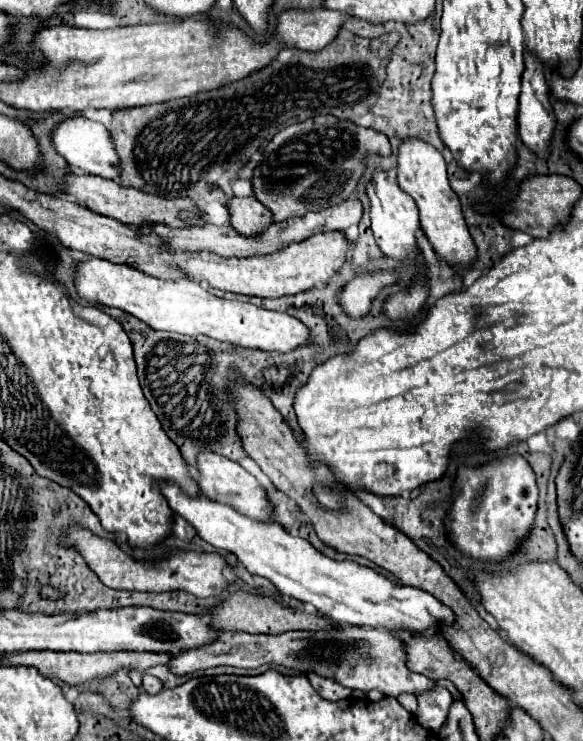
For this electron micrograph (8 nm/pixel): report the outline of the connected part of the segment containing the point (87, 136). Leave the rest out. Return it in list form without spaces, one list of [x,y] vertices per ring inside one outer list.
[[[84,115],[68,117],[62,123],[54,125],[54,129],[50,133],[50,141],[52,141],[52,147],[74,169],[82,169],[90,175],[98,175],[98,177],[104,177],[104,179],[114,179],[118,175],[118,157],[116,157],[116,151],[112,149],[110,135],[108,135],[108,131],[102,123],[92,121]]]

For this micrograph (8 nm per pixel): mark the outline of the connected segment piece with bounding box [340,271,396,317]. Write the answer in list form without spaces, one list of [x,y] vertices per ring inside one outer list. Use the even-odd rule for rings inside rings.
[[[386,271],[372,273],[372,275],[360,275],[344,287],[344,291],[340,295],[340,305],[344,307],[344,311],[350,317],[362,317],[370,311],[370,303],[378,295],[378,291],[384,285],[390,285],[394,281],[396,281],[396,277]]]

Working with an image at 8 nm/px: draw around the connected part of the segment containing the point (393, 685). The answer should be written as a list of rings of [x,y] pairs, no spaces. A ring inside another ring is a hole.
[[[340,625],[336,629],[318,629],[318,631],[286,631],[282,635],[264,635],[264,633],[234,633],[226,639],[214,641],[212,645],[204,645],[198,649],[180,651],[172,657],[170,669],[176,675],[194,673],[200,669],[216,667],[216,665],[232,665],[244,669],[256,669],[266,663],[276,663],[288,667],[296,673],[308,675],[310,671],[334,679],[342,687],[372,691],[378,689],[388,697],[398,697],[402,693],[424,693],[436,687],[424,675],[412,673],[406,667],[408,653],[404,641],[388,633],[388,629],[368,629],[358,625]]]

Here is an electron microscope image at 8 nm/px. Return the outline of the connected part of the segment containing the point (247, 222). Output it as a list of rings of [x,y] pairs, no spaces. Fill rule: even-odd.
[[[234,197],[234,201],[228,201],[228,211],[232,227],[244,237],[256,237],[274,223],[270,209],[254,197]]]

